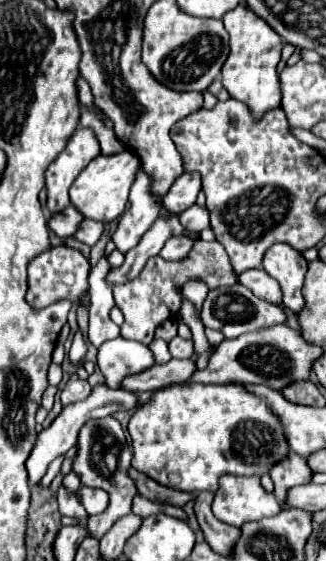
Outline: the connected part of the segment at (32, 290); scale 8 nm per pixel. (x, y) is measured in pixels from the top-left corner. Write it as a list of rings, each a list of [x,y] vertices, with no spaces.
[[[67,245],[53,247],[47,253],[37,255],[31,265],[29,265],[29,291],[27,291],[27,301],[35,309],[43,309],[59,299],[69,299],[69,301],[81,301],[87,297],[89,291],[89,261],[77,251]]]

